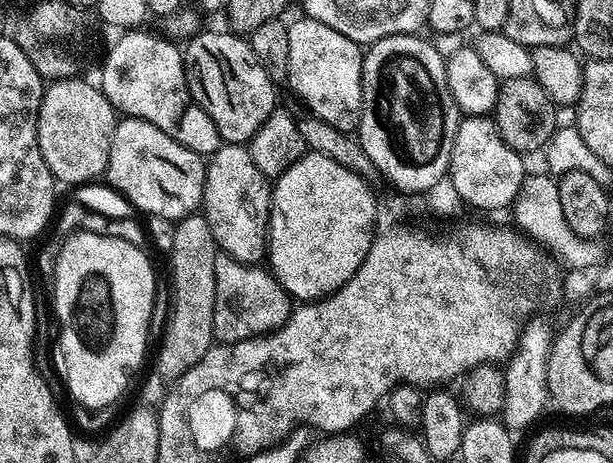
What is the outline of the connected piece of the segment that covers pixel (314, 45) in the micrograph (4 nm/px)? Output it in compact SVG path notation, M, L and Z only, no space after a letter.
M302 16L300 21L289 26L291 59L287 85L297 92L297 97L306 105L312 116L331 123L339 131L352 134L361 121L361 63L362 46L339 35L335 27Z

